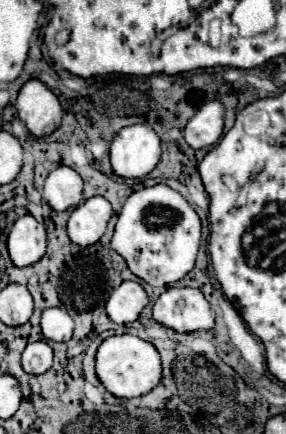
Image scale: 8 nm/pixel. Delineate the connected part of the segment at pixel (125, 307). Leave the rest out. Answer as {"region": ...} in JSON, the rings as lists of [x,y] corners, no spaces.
{"region":[[[122,282],[108,298],[106,312],[112,322],[116,324],[130,324],[134,322],[144,306],[148,304],[148,296],[140,282]]]}

